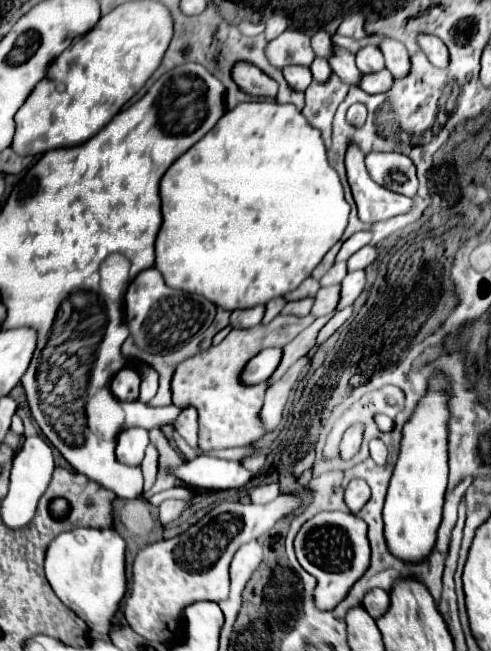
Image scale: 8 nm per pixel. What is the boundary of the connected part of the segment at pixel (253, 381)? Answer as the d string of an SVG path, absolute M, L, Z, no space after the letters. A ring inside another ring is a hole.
M269 349L269 351L261 351L259 355L255 355L245 369L241 371L241 383L243 385L257 385L261 381L267 381L271 377L271 373L277 369L281 361L281 349Z

